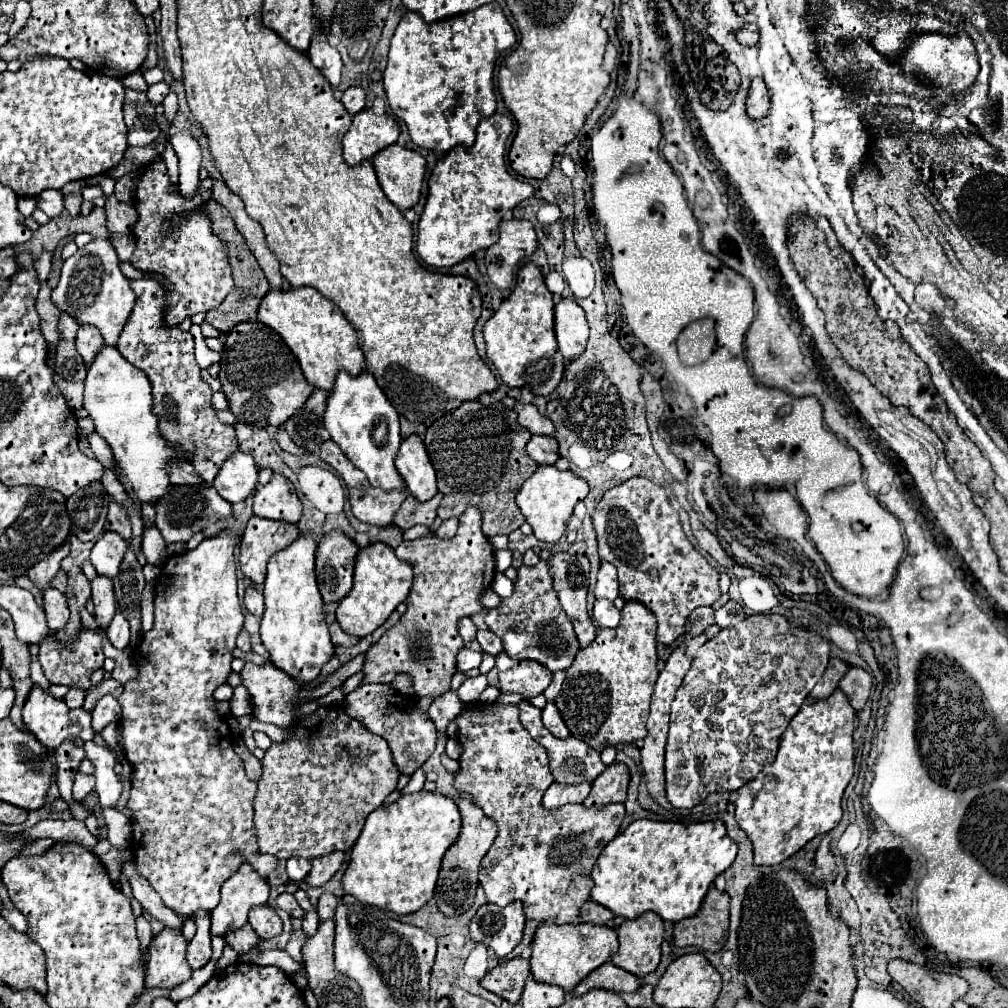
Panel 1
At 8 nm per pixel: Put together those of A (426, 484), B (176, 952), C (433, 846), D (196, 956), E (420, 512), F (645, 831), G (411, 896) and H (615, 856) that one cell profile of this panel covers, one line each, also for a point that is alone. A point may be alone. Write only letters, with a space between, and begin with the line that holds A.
A
B
C G
D
E
F H

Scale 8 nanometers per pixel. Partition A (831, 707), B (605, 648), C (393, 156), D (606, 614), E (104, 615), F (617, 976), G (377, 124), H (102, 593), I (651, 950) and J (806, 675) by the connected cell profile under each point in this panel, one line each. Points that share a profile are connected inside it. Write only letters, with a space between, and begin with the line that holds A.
A
B
C
D
E H
F
G
I
J

